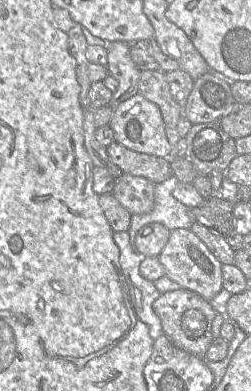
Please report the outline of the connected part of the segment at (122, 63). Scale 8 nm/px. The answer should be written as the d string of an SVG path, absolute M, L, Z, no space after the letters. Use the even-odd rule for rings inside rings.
M124 41L108 43L107 69L118 82L118 89L113 93L110 105L116 108L120 103L138 93L141 71L132 61L130 45Z

